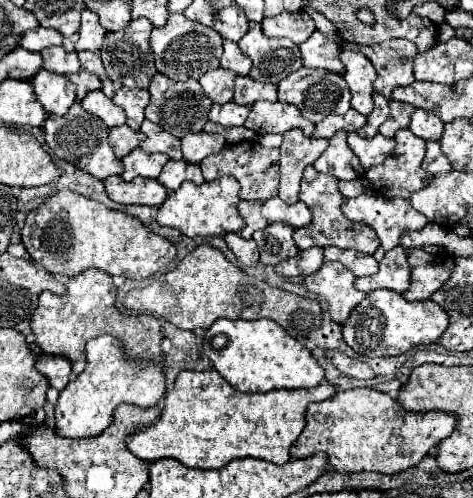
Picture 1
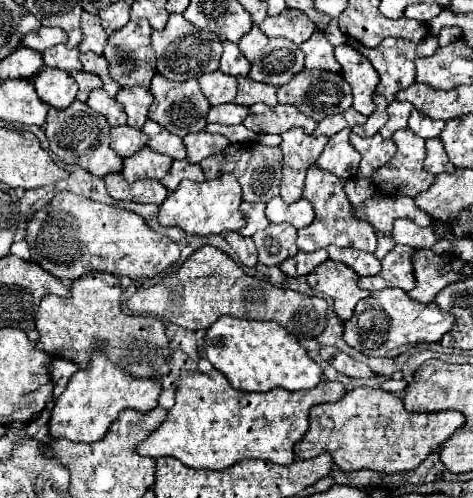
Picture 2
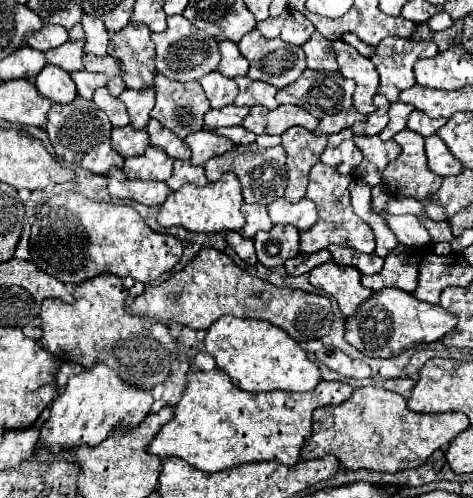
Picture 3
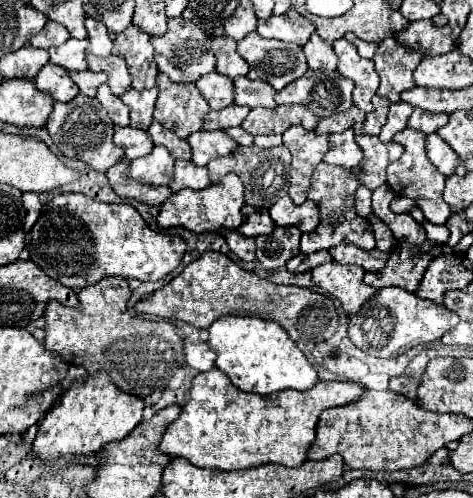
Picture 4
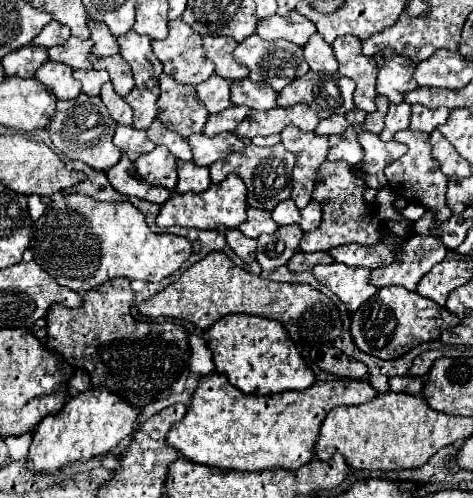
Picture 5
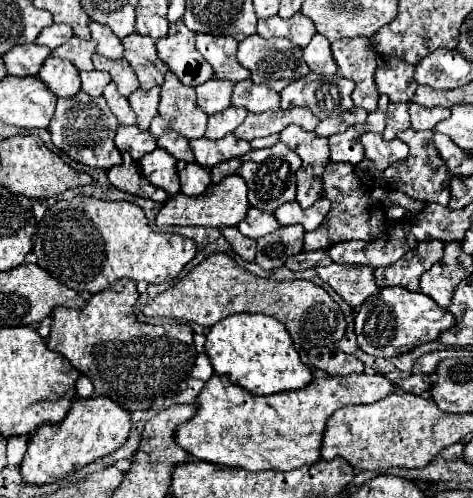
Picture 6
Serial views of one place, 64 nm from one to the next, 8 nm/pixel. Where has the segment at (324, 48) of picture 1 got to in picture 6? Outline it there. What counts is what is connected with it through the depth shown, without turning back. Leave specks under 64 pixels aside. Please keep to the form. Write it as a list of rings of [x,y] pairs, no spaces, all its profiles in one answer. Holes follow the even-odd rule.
[[[316,34],[312,42],[304,48],[304,60],[316,74],[336,74],[338,70],[330,52],[330,42],[320,34]]]

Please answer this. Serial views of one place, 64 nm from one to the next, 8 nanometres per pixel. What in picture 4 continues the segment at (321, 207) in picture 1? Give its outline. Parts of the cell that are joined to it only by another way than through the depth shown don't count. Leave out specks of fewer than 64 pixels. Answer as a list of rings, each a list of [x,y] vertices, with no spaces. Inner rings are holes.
[[[320,162],[314,168],[312,186],[308,190],[308,200],[318,204],[320,224],[318,224],[316,230],[312,230],[308,234],[302,234],[300,250],[304,254],[312,254],[312,252],[318,252],[318,250],[328,250],[336,244],[354,244],[362,250],[372,250],[374,248],[376,240],[374,240],[374,232],[372,232],[370,222],[360,218],[354,210],[354,192],[356,192],[358,186],[360,186],[360,182],[350,170],[344,170],[340,166],[330,166],[326,162]]]

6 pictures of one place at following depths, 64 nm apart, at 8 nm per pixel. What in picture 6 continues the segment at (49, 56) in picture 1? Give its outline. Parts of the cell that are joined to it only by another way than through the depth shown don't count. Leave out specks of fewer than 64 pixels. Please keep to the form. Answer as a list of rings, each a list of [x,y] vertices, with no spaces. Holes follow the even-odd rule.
[[[72,36],[66,44],[62,44],[60,48],[52,50],[52,56],[62,58],[62,60],[70,60],[78,70],[92,70],[92,54],[96,50],[96,42],[94,40],[80,40],[76,36]]]

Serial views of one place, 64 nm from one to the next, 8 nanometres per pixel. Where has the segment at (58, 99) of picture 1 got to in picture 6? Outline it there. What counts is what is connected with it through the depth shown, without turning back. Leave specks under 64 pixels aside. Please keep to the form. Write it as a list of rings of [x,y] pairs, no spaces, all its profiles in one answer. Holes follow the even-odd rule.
[[[48,56],[38,72],[38,78],[60,98],[72,98],[80,90],[78,70],[68,60]]]

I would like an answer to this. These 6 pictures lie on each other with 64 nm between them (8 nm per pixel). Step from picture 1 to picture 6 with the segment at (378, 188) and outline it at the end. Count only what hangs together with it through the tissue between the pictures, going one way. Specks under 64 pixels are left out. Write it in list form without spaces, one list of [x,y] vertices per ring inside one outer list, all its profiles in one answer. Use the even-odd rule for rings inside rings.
[[[404,130],[404,132],[398,132],[396,138],[410,146],[410,154],[404,160],[388,166],[384,170],[384,180],[386,180],[390,190],[402,192],[402,194],[406,194],[406,196],[410,196],[418,202],[426,202],[426,204],[436,202],[440,206],[448,206],[448,200],[450,200],[448,184],[450,184],[452,176],[448,176],[448,170],[444,168],[444,162],[440,162],[440,156],[438,156],[438,152],[432,144],[432,134],[434,134],[432,130],[424,130],[424,132]]]

